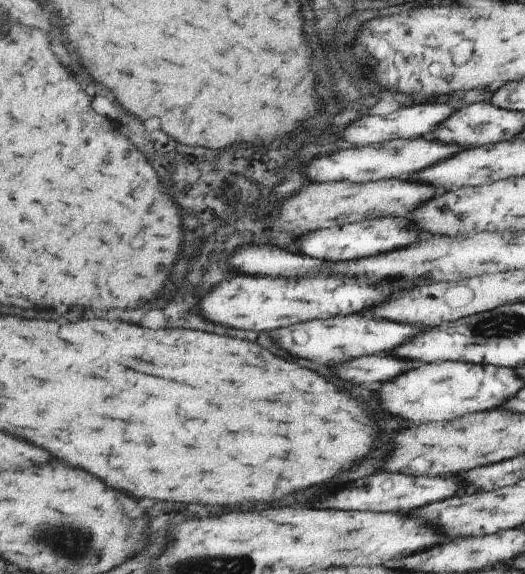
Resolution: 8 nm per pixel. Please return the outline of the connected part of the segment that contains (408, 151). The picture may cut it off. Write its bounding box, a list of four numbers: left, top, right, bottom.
[304,136,462,184]

